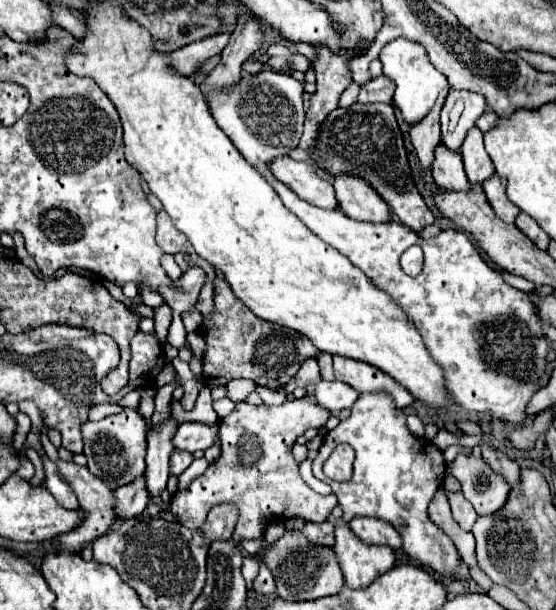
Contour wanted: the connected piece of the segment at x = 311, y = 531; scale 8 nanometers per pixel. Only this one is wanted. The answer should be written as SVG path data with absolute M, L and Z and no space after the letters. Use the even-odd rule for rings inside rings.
M330 521L322 523L322 525L310 525L306 523L302 527L302 533L308 541L316 543L316 545L324 545L324 547L332 547L334 545L334 525Z

